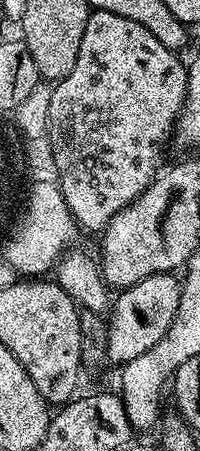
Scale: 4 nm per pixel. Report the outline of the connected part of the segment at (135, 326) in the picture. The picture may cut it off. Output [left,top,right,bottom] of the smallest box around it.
[106,271,181,365]

